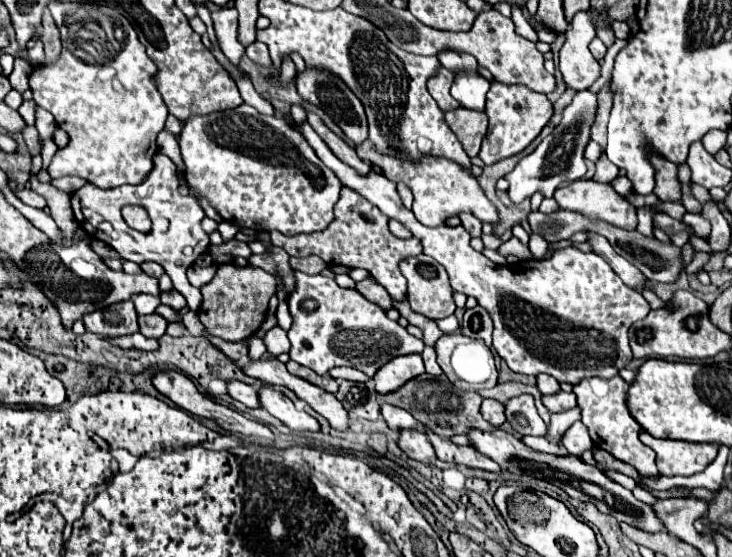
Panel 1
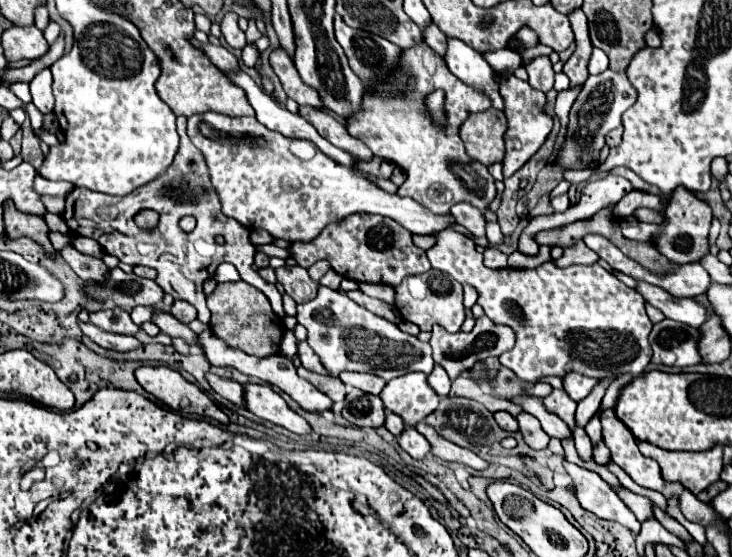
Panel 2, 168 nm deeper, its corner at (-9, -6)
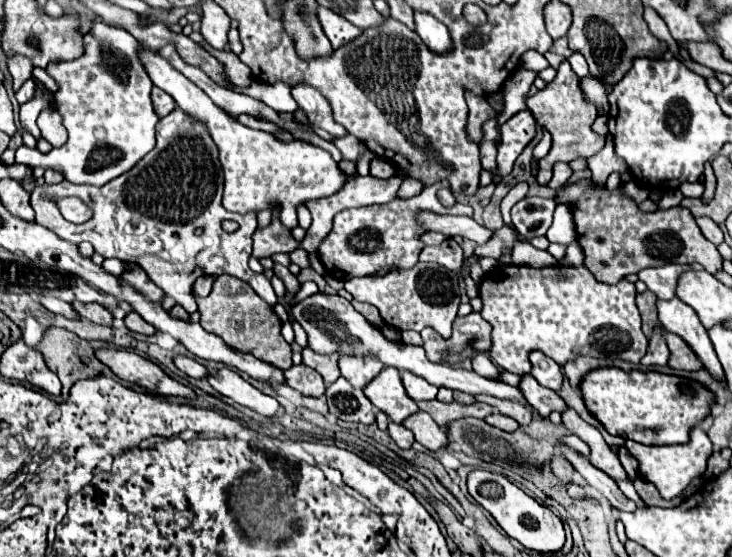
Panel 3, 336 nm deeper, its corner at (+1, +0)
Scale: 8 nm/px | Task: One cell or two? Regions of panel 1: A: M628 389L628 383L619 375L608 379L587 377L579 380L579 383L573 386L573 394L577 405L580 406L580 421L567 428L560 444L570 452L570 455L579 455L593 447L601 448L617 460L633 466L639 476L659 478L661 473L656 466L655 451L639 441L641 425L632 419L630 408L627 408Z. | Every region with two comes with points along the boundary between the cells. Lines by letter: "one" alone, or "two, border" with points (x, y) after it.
A: two, border (580, 420), (588, 430), (588, 435), (594, 446)

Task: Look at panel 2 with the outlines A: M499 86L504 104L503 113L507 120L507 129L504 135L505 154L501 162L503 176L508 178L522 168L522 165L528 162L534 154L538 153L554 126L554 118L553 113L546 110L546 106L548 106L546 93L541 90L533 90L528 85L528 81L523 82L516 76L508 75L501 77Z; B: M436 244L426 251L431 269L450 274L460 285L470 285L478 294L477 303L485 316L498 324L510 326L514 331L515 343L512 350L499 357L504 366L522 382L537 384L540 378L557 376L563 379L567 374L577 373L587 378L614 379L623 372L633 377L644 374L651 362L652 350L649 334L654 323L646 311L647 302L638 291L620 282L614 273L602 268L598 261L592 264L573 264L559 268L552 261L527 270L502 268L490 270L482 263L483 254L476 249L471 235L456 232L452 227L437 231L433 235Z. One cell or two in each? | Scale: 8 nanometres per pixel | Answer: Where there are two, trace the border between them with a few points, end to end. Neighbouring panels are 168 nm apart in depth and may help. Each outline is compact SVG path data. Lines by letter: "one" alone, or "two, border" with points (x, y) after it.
A: one
B: one

